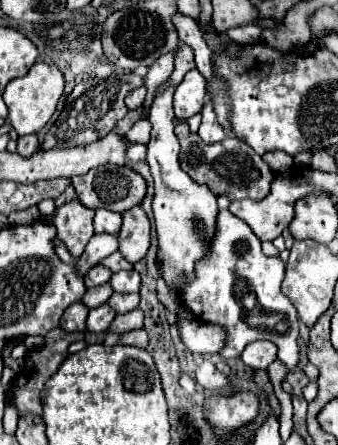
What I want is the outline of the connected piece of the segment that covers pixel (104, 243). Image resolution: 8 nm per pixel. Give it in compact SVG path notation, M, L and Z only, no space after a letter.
M95 234L85 246L85 252L77 260L77 266L75 266L77 274L85 276L93 266L97 266L103 258L113 254L117 248L119 248L119 242L115 234Z

